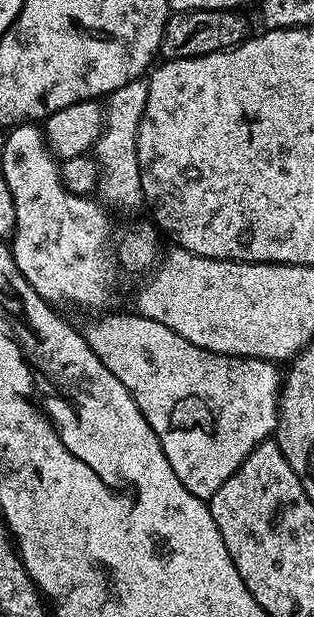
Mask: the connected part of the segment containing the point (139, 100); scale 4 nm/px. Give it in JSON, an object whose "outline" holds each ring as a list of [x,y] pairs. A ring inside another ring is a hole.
{"outline":[[[145,78],[128,81],[128,85],[113,91],[104,103],[106,122],[92,154],[98,160],[97,194],[101,202],[111,208],[134,207],[143,202],[138,164],[138,126],[144,117],[144,105],[148,105],[148,82]]]}

